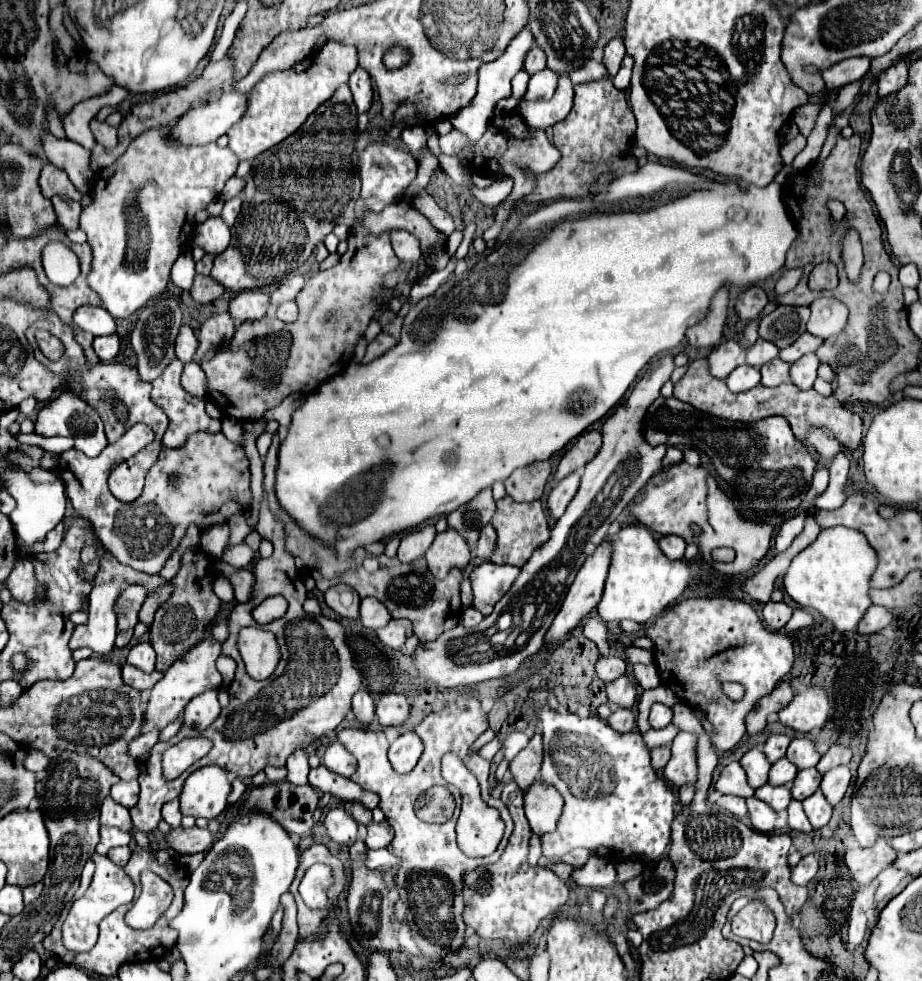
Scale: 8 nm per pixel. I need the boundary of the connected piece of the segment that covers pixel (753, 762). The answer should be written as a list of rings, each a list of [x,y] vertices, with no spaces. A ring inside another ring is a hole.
[[[757,747],[749,749],[749,751],[741,757],[739,763],[741,763],[741,767],[745,769],[747,779],[749,779],[749,785],[751,785],[753,789],[759,789],[761,785],[767,783],[767,773],[769,773],[769,769],[771,769],[771,763],[767,761],[767,757],[763,755],[761,749],[757,749]]]

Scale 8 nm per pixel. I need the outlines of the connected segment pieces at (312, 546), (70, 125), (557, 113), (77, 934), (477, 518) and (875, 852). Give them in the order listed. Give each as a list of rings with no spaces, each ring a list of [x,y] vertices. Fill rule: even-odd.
[[[275,433],[273,441],[271,441],[271,447],[269,447],[267,455],[265,455],[265,493],[267,493],[267,503],[269,503],[271,513],[277,519],[281,519],[281,523],[285,527],[285,549],[287,549],[287,553],[291,553],[293,557],[303,559],[303,563],[309,567],[311,577],[315,579],[319,591],[327,591],[331,585],[337,585],[337,583],[347,583],[359,593],[361,599],[363,597],[377,597],[381,603],[385,603],[385,607],[389,609],[389,613],[395,619],[397,617],[409,619],[413,623],[413,629],[415,629],[415,635],[417,635],[419,643],[435,641],[445,631],[445,621],[447,619],[451,619],[451,621],[459,619],[463,573],[459,569],[451,569],[449,575],[443,581],[437,581],[429,573],[429,569],[425,565],[425,559],[417,559],[413,563],[401,563],[397,559],[389,559],[387,555],[379,555],[375,559],[377,567],[371,567],[369,559],[373,559],[373,557],[365,549],[357,549],[351,559],[347,559],[345,563],[337,563],[335,553],[329,547],[315,541],[313,537],[309,537],[303,529],[299,529],[299,525],[293,519],[285,517],[285,511],[277,503],[273,487],[275,487],[275,469],[277,469],[279,445],[281,445],[281,437],[279,437],[279,433]]]
[[[113,85],[113,89],[105,97],[95,97],[89,101],[83,101],[75,105],[65,117],[63,117],[63,129],[67,133],[67,139],[83,145],[85,149],[91,149],[95,145],[93,133],[89,131],[91,119],[97,115],[101,107],[119,105],[129,93],[123,91],[121,87]]]
[[[567,75],[559,77],[557,91],[549,101],[519,101],[519,111],[531,127],[551,127],[563,121],[573,105],[573,83]]]
[[[97,853],[93,855],[93,861],[97,865],[93,881],[91,881],[89,889],[85,891],[85,895],[73,903],[67,919],[63,921],[63,945],[71,951],[89,951],[97,941],[101,919],[105,915],[109,915],[113,909],[117,909],[119,905],[131,903],[133,893],[135,893],[135,885],[131,881],[131,877],[123,871],[121,865],[115,865],[113,861],[109,861],[109,857],[103,857]]]
[[[491,489],[481,491],[471,503],[461,505],[457,511],[447,515],[449,527],[459,531],[461,537],[473,547],[479,539],[481,529],[493,519],[495,515],[495,499],[491,495]]]
[[[881,839],[873,847],[867,847],[867,849],[845,851],[843,863],[847,865],[847,869],[851,871],[853,879],[859,885],[869,885],[879,875],[879,871],[883,871],[895,861],[895,857],[897,855],[893,847],[889,847],[887,841]]]

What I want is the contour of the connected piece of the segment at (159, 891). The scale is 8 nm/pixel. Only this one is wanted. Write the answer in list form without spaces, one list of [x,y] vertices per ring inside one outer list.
[[[145,871],[141,875],[141,895],[133,901],[133,907],[125,913],[125,923],[135,929],[149,929],[171,905],[173,889],[157,877]]]

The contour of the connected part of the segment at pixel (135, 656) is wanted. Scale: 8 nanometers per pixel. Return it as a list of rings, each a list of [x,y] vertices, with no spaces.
[[[137,643],[135,647],[131,647],[131,651],[127,655],[127,663],[133,665],[133,667],[143,669],[145,673],[153,673],[155,671],[153,647],[149,643]]]

